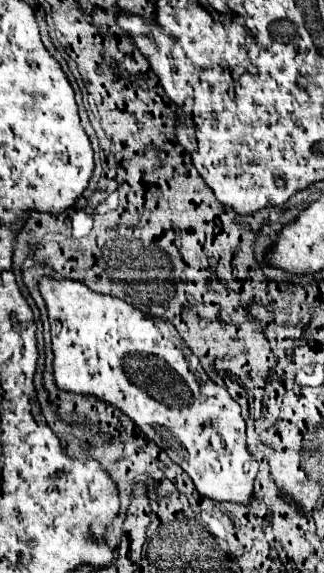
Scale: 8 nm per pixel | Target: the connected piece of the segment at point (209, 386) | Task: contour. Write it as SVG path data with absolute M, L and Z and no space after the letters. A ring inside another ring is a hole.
M44 276L40 280L40 292L46 300L48 320L52 326L54 378L58 388L76 394L90 394L120 408L192 478L196 490L204 498L250 504L254 498L258 462L246 444L246 422L240 416L240 404L230 398L226 388L208 378L198 356L184 344L174 324L144 314L116 296L92 292L74 280Z

